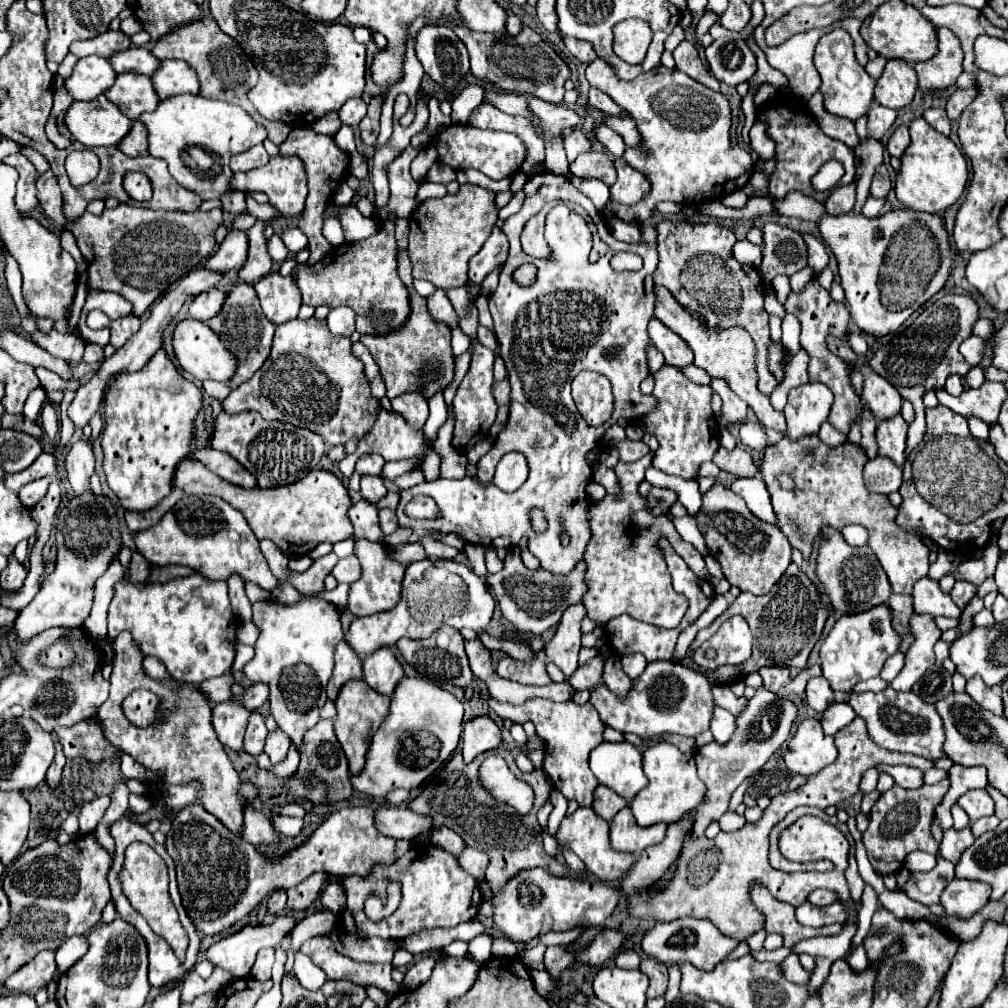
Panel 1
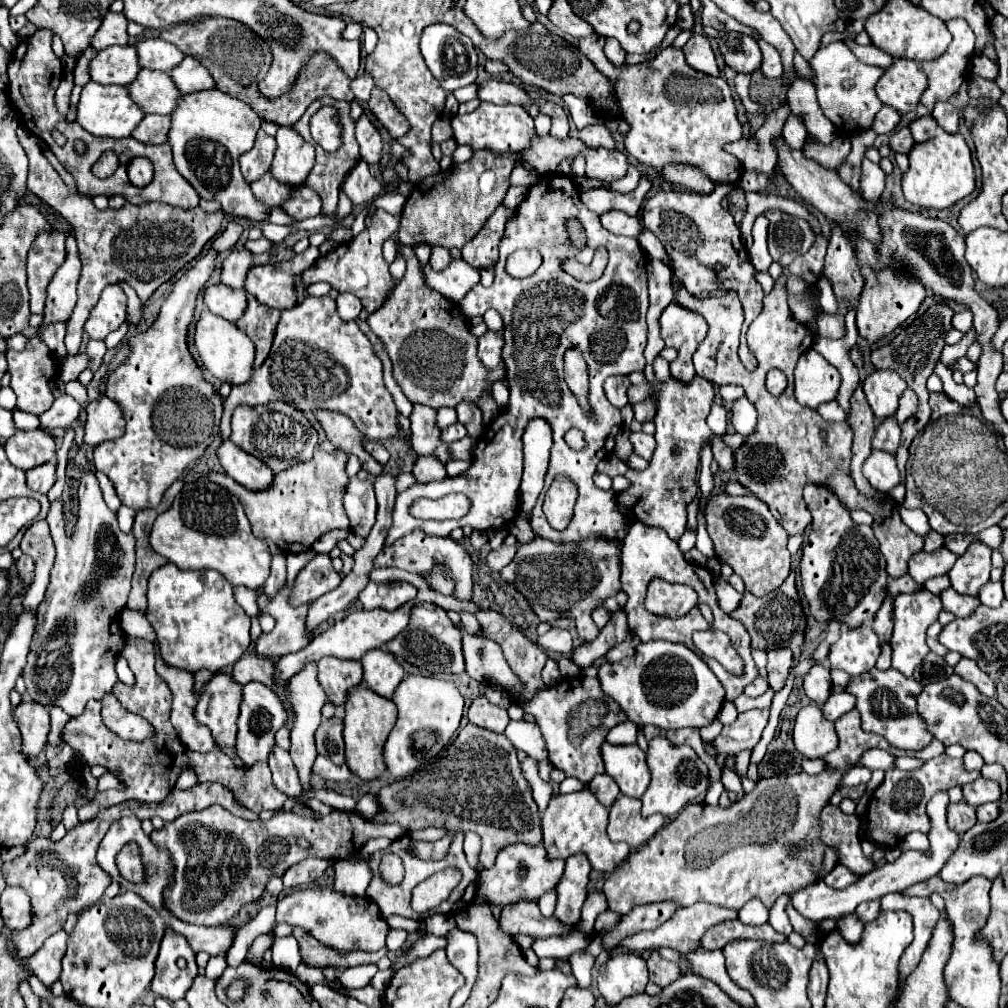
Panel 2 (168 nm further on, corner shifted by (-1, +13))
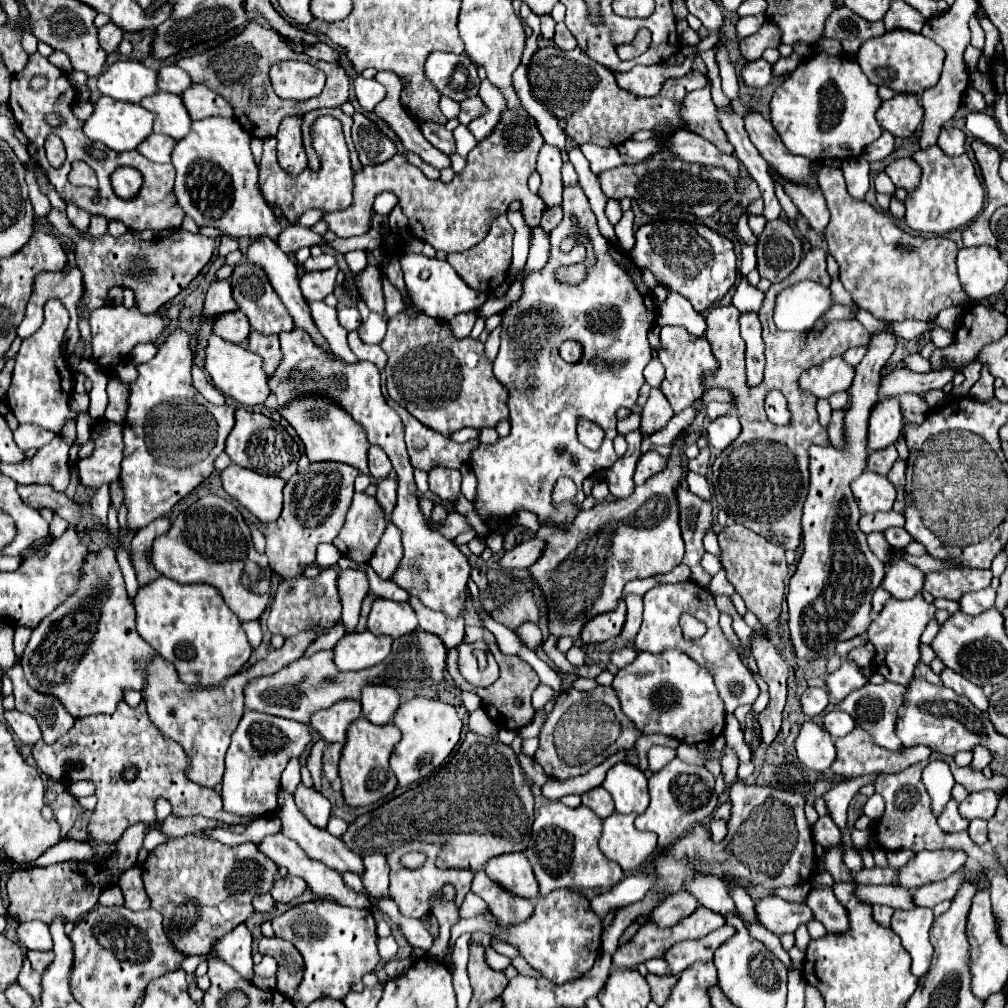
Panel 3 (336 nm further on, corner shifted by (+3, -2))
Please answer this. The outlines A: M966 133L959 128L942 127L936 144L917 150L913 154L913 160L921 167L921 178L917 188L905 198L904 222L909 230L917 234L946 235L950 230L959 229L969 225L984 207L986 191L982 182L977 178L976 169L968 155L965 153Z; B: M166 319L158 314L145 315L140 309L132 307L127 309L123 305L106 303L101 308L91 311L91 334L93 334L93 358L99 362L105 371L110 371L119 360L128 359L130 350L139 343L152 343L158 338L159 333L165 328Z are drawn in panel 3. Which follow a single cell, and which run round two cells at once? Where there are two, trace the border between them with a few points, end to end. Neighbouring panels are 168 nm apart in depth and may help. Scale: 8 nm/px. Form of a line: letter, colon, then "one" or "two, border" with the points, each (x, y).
A: two, border (936, 143), (949, 155), (955, 156), (964, 153)
B: one

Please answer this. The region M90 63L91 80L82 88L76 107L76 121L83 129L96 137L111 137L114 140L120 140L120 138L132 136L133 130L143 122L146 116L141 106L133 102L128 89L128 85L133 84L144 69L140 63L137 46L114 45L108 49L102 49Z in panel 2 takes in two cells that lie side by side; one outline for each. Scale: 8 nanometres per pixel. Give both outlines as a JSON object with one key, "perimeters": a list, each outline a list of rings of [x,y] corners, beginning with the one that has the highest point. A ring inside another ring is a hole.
{"perimeters":[[[[111,46],[99,51],[90,62],[90,77],[100,85],[128,86],[142,71],[137,46]]],[[[90,80],[83,86],[80,96],[76,107],[76,121],[83,129],[96,137],[120,140],[120,138],[132,136],[133,130],[143,122],[146,116],[141,106],[133,102],[128,86],[100,85],[99,82]]]]}

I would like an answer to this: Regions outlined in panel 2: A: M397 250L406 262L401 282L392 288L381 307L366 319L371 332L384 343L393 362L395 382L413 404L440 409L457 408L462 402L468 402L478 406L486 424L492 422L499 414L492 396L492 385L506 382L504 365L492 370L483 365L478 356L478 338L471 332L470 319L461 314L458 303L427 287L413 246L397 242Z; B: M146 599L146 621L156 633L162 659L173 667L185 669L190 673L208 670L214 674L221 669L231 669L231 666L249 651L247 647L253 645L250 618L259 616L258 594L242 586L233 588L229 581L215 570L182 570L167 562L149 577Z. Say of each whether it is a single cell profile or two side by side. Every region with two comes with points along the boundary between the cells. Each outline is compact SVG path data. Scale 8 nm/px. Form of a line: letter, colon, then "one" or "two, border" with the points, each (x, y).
A: one
B: two, border (234, 588), (233, 598), (249, 618)

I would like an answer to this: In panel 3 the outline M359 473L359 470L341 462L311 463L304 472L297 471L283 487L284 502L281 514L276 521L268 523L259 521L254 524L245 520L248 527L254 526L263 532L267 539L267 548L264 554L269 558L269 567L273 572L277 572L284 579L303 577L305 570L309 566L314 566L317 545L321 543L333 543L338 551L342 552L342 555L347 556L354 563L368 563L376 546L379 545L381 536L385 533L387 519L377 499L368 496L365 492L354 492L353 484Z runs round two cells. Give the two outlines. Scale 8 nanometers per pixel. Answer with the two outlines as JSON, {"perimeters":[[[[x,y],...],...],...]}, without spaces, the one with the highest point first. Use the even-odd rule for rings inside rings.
{"perimeters":[[[[314,462],[304,472],[292,476],[283,487],[284,502],[276,521],[257,522],[245,520],[248,527],[254,526],[267,539],[264,554],[269,558],[269,567],[282,578],[303,577],[309,566],[314,566],[317,545],[333,543],[333,539],[345,523],[346,513],[354,493],[354,481],[359,470],[341,462]]],[[[354,492],[345,523],[333,545],[354,563],[368,563],[386,526],[387,519],[377,499],[365,492]]]]}

